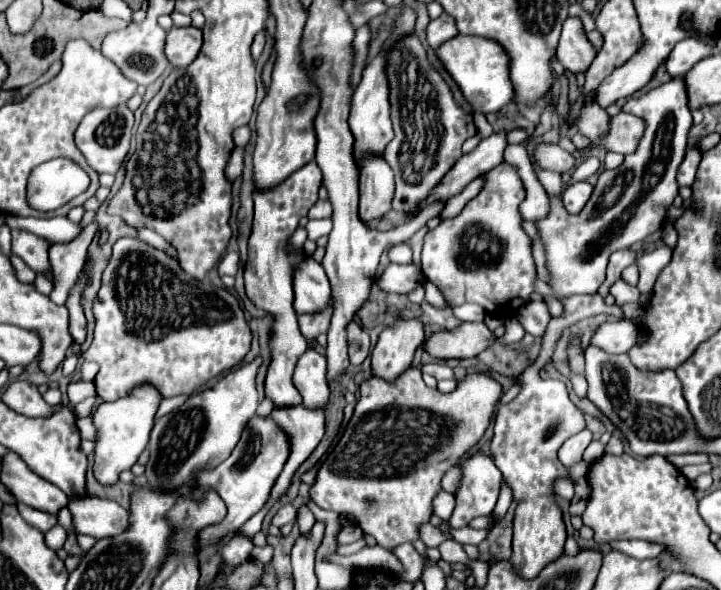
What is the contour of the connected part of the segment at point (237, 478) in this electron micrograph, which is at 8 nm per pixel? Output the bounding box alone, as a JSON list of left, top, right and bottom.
[181,414,291,548]

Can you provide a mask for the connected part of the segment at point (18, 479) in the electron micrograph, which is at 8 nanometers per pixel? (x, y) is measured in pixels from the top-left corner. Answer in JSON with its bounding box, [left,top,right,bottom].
[1,452,68,515]

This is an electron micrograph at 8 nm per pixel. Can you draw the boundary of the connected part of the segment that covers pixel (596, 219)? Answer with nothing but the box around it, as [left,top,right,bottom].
[535,78,691,296]

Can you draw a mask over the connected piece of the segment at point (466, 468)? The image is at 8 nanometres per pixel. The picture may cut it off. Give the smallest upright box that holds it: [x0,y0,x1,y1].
[449,452,501,528]

